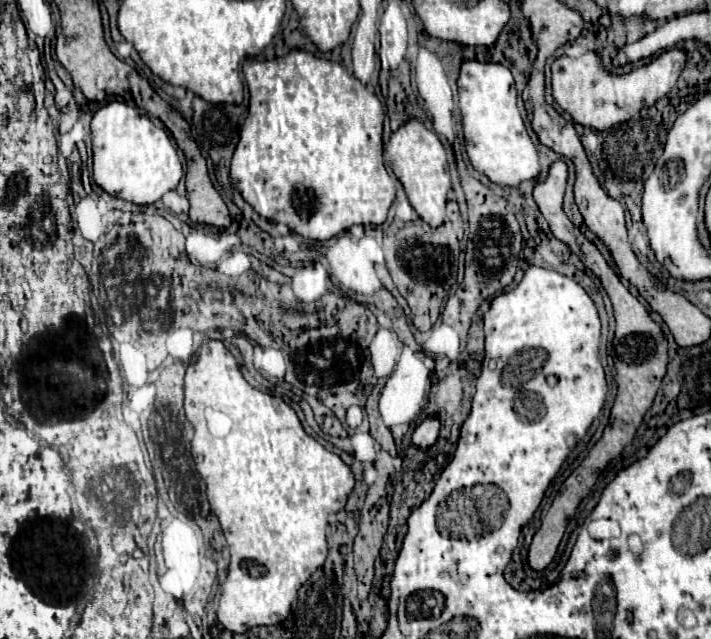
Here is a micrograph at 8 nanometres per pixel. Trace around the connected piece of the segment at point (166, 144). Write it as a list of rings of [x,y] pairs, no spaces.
[[[113,101],[105,104],[95,112],[91,120],[91,141],[93,152],[93,180],[101,186],[107,194],[129,200],[133,204],[155,204],[165,192],[177,188],[183,166],[177,156],[177,150],[167,134],[165,128],[155,126],[147,116],[139,114],[136,106],[125,102]]]

